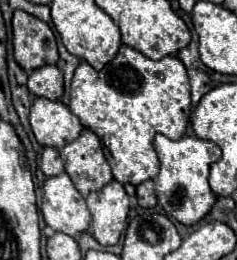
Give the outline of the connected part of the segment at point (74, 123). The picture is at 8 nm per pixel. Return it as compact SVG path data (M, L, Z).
M36 99L30 109L30 127L42 147L62 149L82 133L78 117L62 103L50 99Z

